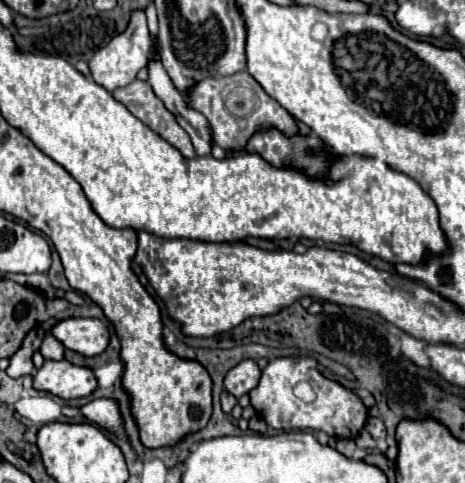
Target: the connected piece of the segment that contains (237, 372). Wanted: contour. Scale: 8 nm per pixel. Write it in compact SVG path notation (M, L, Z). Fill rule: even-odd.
M247 358L227 372L225 388L227 388L227 392L231 392L233 396L239 398L243 394L249 394L249 390L253 390L257 386L259 376L261 376L261 368L257 366L255 360Z

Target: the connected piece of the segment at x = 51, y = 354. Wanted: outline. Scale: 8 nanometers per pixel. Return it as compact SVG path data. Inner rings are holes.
M45 336L43 340L43 346L39 350L43 354L43 358L49 358L49 360L61 360L63 358L63 352L65 352L65 346L61 342L57 342L53 336Z

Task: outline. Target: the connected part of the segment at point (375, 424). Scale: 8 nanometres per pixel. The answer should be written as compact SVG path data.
M369 418L367 424L365 424L365 430L377 440L381 436L385 436L385 426L383 426L383 420L381 418Z

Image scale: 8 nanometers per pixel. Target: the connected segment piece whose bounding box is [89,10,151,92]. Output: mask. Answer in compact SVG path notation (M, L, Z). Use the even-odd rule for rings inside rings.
M133 10L127 28L121 34L113 36L111 42L107 46L103 46L101 50L97 50L93 54L93 58L89 60L91 78L97 84L105 86L109 92L113 92L115 88L127 86L129 82L133 82L137 78L137 72L141 68L145 68L147 56L149 56L149 48L151 48L151 34L149 34L149 28L147 28L145 10Z

